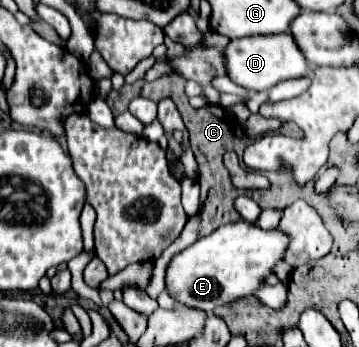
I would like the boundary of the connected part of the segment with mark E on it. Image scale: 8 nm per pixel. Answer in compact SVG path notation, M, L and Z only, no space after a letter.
M251 222L225 224L213 230L209 236L199 238L189 248L173 256L165 270L165 288L169 296L189 308L203 310L207 314L213 308L229 304L241 296L257 296L269 308L281 308L287 298L285 286L265 286L263 278L269 274L271 266L281 260L287 246L287 238L275 230L259 230Z

